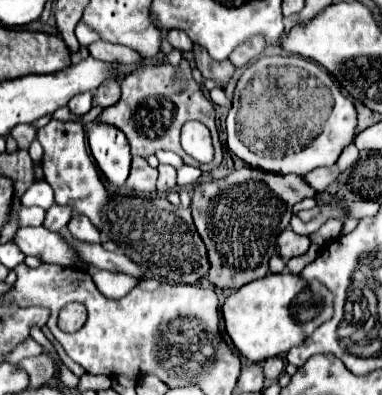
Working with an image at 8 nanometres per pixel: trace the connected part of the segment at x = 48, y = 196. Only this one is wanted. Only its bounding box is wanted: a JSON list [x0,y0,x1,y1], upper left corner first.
[20,182,54,210]

